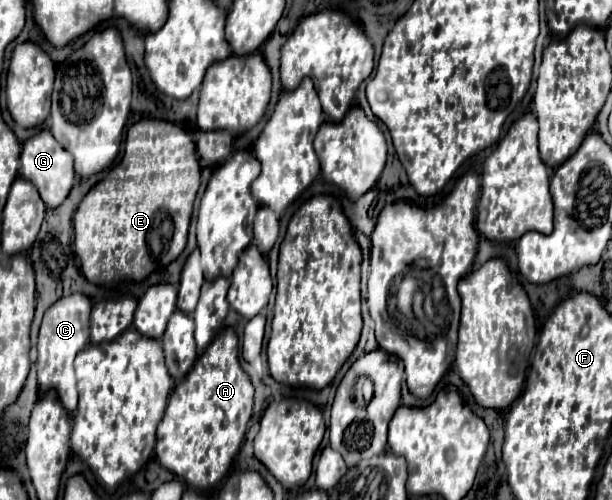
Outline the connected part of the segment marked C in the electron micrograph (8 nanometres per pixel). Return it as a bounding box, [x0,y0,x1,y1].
[37,294,91,412]

